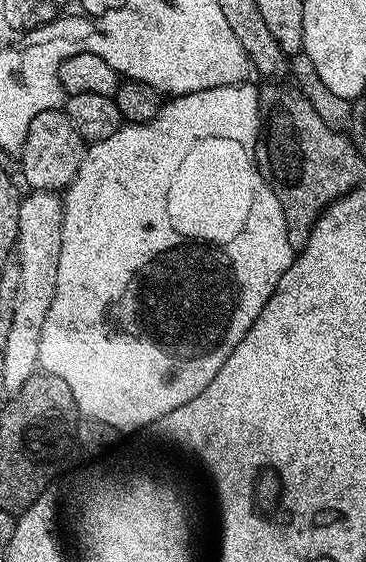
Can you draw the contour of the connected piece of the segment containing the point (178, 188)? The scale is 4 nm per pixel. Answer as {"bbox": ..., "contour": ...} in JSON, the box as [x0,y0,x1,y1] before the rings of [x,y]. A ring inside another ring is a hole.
{"bbox":[38,81,294,434],"contour":[[[243,81],[237,85],[182,93],[165,100],[161,104],[160,114],[153,121],[147,121],[141,125],[121,124],[120,129],[114,131],[114,135],[110,135],[110,139],[93,141],[85,148],[84,158],[78,167],[76,177],[63,194],[64,222],[62,223],[62,255],[58,255],[58,287],[54,291],[54,303],[50,303],[46,323],[42,323],[42,343],[38,343],[39,368],[43,372],[58,375],[58,379],[66,379],[66,387],[70,387],[70,391],[74,394],[74,403],[77,407],[86,415],[90,415],[102,423],[110,423],[110,427],[114,427],[117,434],[136,432],[139,434],[158,419],[162,419],[162,415],[170,415],[170,411],[182,407],[182,403],[190,403],[190,399],[202,395],[206,383],[210,383],[210,379],[214,379],[214,375],[218,375],[222,363],[226,363],[226,359],[230,359],[230,351],[234,351],[234,347],[238,347],[238,343],[242,343],[242,339],[246,335],[246,331],[250,331],[254,319],[258,319],[258,315],[262,315],[262,307],[266,307],[270,295],[274,295],[274,291],[278,287],[278,279],[282,279],[282,275],[286,275],[286,271],[293,263],[294,251],[290,247],[290,239],[286,239],[286,219],[282,215],[282,206],[278,203],[278,197],[274,195],[273,189],[269,187],[268,181],[261,175],[261,171],[255,163],[253,153],[262,128],[260,95],[259,88],[255,84],[253,86],[248,84],[249,82]]]}

